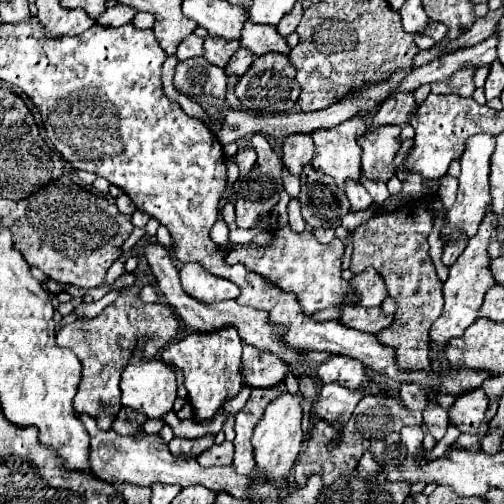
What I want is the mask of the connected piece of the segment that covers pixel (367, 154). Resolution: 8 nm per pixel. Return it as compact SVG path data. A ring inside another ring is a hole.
M386 125L386 127L380 127L378 131L366 131L366 135L360 137L358 141L362 147L362 173L364 173L364 177L370 181L388 183L392 179L392 175L396 173L394 157L400 149L400 127Z

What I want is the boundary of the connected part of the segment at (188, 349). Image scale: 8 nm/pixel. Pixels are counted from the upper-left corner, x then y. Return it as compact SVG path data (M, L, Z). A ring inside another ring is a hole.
M226 327L226 329L214 331L214 333L190 333L182 341L178 341L176 345L166 345L160 359L166 365L180 369L184 373L184 387L188 389L188 401L192 405L196 421L212 419L218 413L218 409L224 407L224 403L228 399L234 399L244 385L244 377L240 373L242 371L242 341L240 341L238 331L234 327Z

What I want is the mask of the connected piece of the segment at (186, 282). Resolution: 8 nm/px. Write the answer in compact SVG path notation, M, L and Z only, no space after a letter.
M186 263L180 271L180 283L184 291L202 303L220 303L224 299L236 299L240 295L238 285L208 273L202 265Z

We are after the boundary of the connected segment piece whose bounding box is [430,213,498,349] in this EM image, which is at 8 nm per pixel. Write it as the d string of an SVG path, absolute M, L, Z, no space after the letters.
M490 213L480 223L478 233L472 239L468 239L468 245L466 245L464 253L450 267L450 277L446 279L446 283L442 287L442 293L444 293L444 309L442 309L440 317L430 327L430 339L440 349L444 345L448 345L448 341L452 337L460 337L476 321L478 311L482 307L482 299L484 299L486 291L494 285L494 277L492 277L492 271L490 271L490 257L486 253L488 239L490 239L490 233L492 233L494 227L498 227L498 217L496 217L496 213Z

